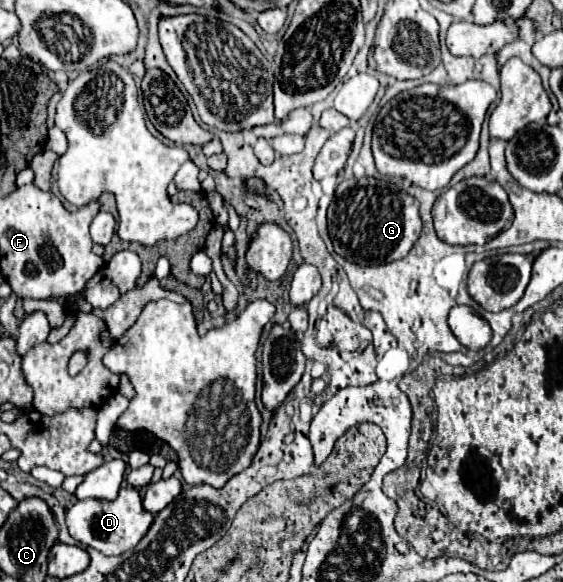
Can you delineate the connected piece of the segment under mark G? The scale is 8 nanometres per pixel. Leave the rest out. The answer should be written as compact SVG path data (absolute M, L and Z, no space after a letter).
M375 178L343 180L335 190L327 220L335 254L359 266L379 266L405 258L421 234L419 202L395 184Z

